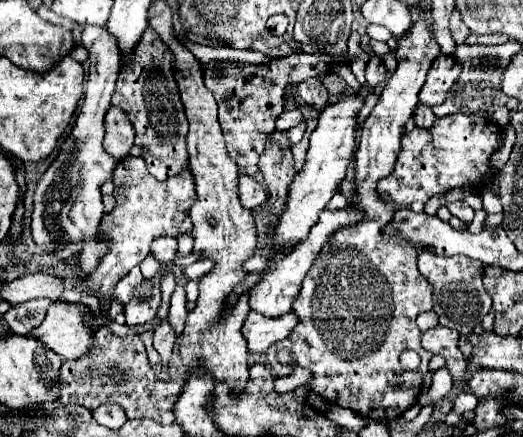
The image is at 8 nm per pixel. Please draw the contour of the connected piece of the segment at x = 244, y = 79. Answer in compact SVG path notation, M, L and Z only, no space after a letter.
M294 53L290 57L274 59L262 65L240 63L240 61L212 61L202 67L206 87L214 93L218 103L218 119L222 125L230 159L238 167L246 169L258 165L258 159L266 145L264 137L266 133L272 133L276 129L274 121L284 109L282 97L286 93L286 87L306 81L308 77L326 73L330 61L332 55L324 53L314 53L314 55Z

